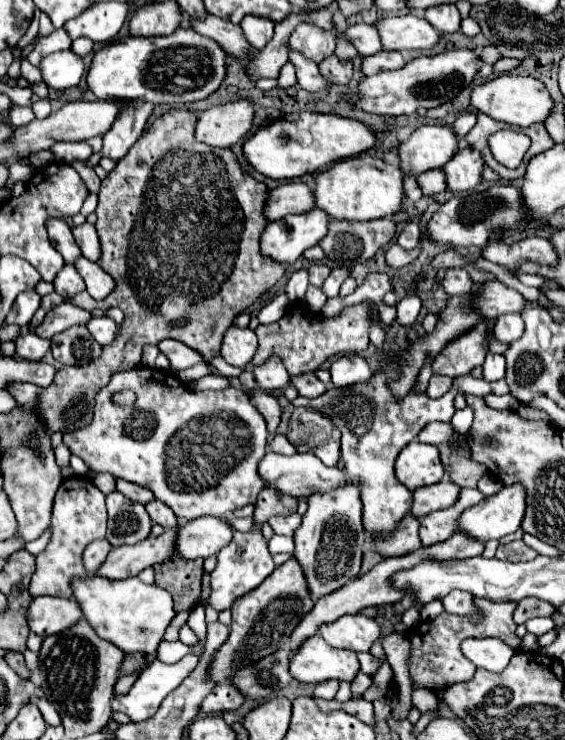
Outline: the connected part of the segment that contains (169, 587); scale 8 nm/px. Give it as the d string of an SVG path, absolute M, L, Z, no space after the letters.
M174 559L154 567L156 585L166 589L174 597L176 611L190 611L198 603L200 577L204 573L202 563L204 559L194 559L194 561Z

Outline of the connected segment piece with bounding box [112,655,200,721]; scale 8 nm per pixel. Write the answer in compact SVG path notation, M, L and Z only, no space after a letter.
M186 655L174 665L166 665L156 659L140 673L128 695L114 697L112 709L126 713L132 721L150 719L166 695L182 683L182 677L186 677L198 665L198 661L198 655Z

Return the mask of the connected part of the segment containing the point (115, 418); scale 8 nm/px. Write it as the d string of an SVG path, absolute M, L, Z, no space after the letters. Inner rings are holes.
M136 367L136 369L130 369L130 371L124 371L124 373L114 373L110 383L106 387L100 389L100 393L96 395L96 405L94 405L94 423L88 425L88 427L82 427L82 429L76 429L72 433L64 433L64 445L70 449L72 455L78 455L82 457L90 471L106 471L110 475L114 475L116 479L124 479L124 481L130 481L130 483L136 483L136 485L142 485L146 489L152 489L154 497L160 499L162 503L166 503L174 515L178 519L198 519L202 515L212 515L212 517L224 517L226 513L238 509L238 507L244 507L248 503L254 503L258 493L264 489L264 481L260 479L258 475L258 461L264 457L264 443L268 441L268 431L266 431L266 421L264 417L256 411L256 407L250 403L250 397L246 391L242 389L234 389L234 387L228 387L224 391L190 391L186 389L178 377L174 377L174 373L170 371L158 371L158 369L150 369L150 367ZM116 389L130 389L136 393L136 405L130 409L130 407L118 407L118 405L112 405L110 403L110 395L116 391Z

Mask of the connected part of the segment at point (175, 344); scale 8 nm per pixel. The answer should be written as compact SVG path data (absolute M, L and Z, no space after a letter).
M176 339L160 341L158 349L170 359L172 371L186 369L186 367L192 367L196 363L204 363L204 357L200 353L194 353L194 349L190 349L188 345L184 345L184 343L176 341Z

